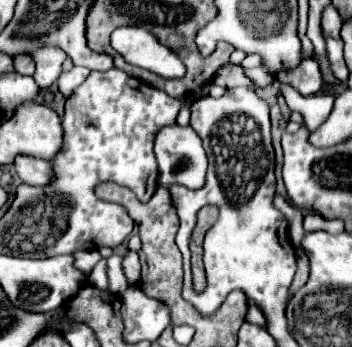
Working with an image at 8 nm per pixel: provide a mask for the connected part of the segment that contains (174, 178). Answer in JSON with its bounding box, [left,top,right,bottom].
[154,127,208,189]

